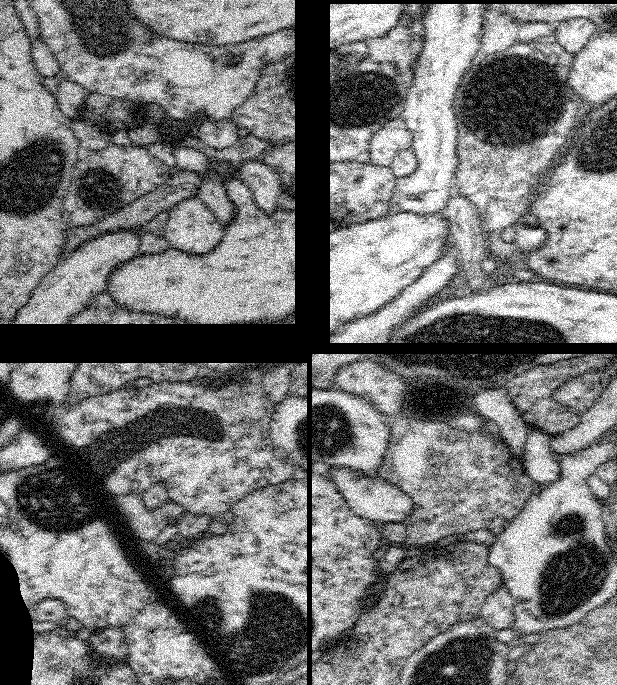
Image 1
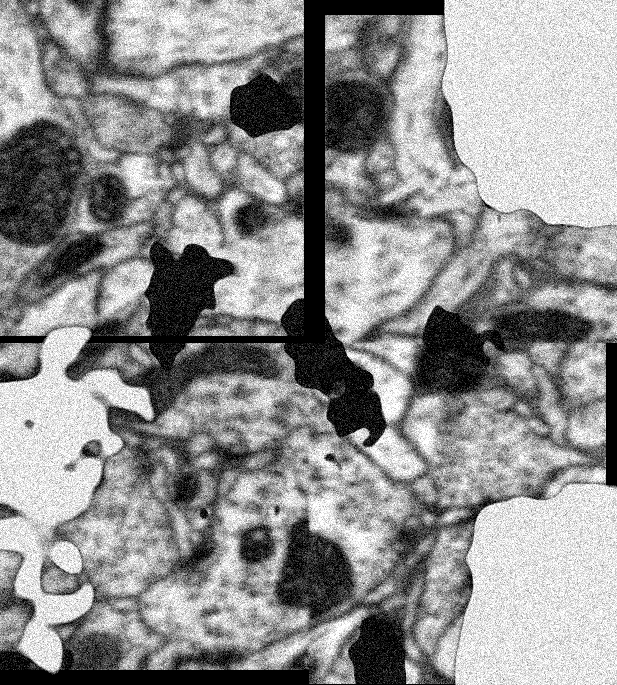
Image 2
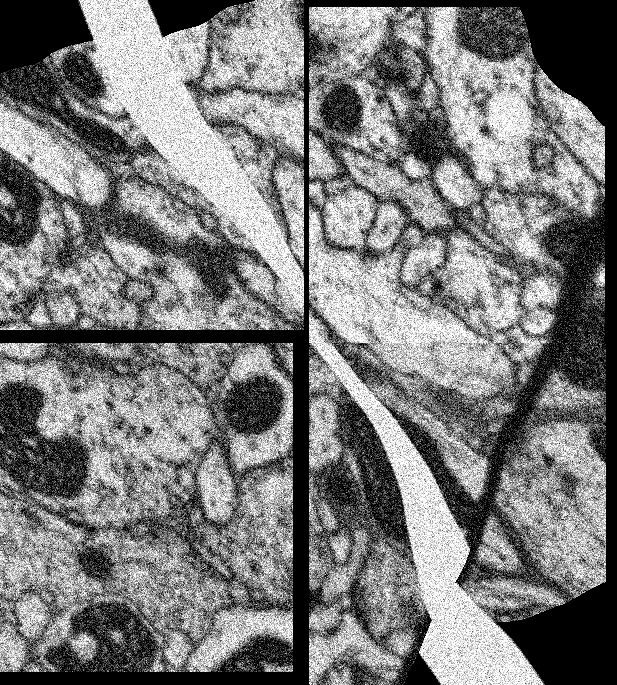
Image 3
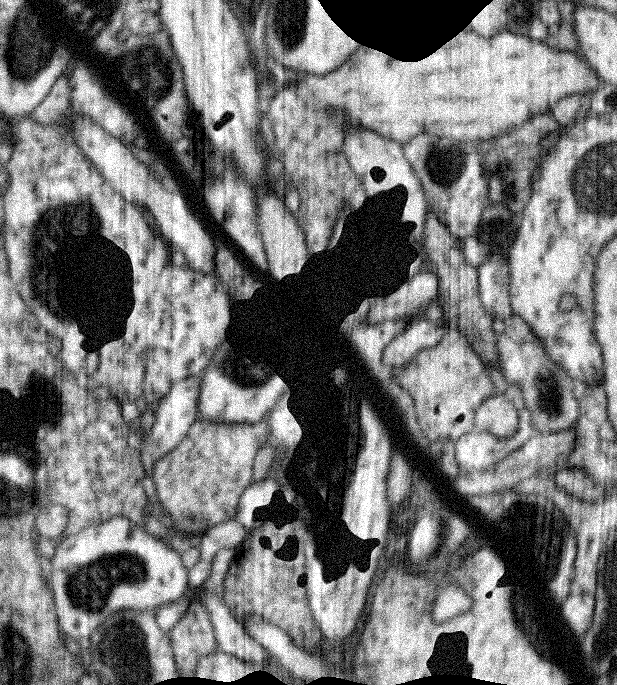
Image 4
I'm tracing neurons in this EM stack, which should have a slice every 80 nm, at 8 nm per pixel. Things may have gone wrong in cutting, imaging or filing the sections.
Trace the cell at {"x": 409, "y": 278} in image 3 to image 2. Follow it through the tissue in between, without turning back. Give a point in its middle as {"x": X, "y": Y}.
{"x": 251, "y": 178}

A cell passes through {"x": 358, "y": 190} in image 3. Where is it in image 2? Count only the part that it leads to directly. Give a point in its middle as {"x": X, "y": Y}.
{"x": 195, "y": 234}

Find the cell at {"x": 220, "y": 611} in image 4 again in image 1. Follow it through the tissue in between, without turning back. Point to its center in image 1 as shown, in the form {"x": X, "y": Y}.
{"x": 554, "y": 555}

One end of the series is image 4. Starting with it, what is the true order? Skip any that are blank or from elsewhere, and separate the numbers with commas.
4, 3, 1, 2

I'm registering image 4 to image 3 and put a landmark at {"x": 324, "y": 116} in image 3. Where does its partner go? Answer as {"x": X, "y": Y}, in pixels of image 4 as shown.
{"x": 427, "y": 166}

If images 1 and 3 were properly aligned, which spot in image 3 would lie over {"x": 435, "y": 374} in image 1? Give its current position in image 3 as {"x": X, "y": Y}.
{"x": 363, "y": 477}

